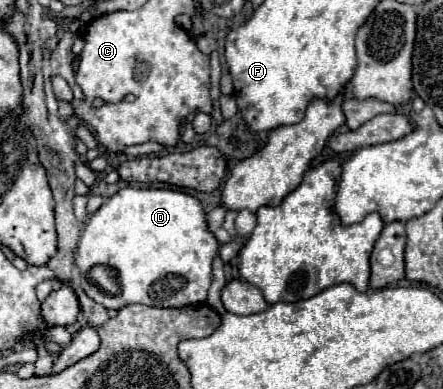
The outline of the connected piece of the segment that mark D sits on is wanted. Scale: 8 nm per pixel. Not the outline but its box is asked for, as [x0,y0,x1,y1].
[77,187,219,309]

